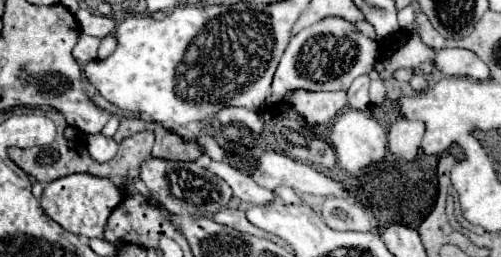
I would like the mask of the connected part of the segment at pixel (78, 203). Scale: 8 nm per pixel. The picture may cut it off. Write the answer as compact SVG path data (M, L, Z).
M77 173L77 175L67 175L67 177L61 177L53 183L49 183L41 195L41 207L63 229L67 229L79 237L87 237L87 239L91 239L91 237L105 239L103 231L107 227L107 219L123 203L125 197L127 197L125 189L121 185L113 183L111 179Z

